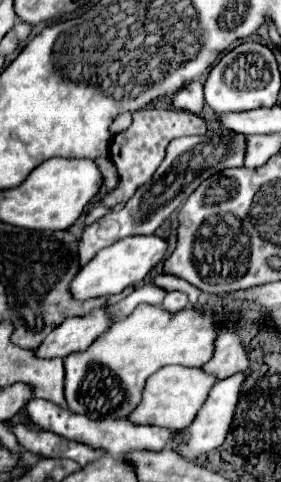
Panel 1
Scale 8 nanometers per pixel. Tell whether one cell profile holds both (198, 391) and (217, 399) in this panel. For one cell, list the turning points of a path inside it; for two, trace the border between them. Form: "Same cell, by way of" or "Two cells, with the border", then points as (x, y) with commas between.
Two cells, with the border (183, 431), (192, 424), (193, 419), (196, 419), (197, 413), (204, 406), (208, 394), (212, 391), (213, 385), (217, 381)

